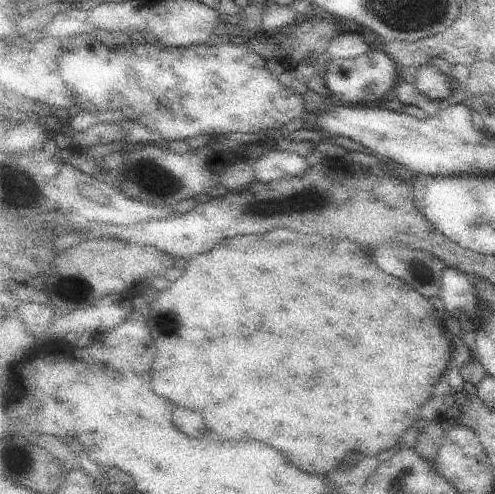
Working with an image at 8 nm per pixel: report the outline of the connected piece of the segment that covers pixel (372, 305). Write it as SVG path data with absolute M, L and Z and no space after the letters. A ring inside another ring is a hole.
M278 227L264 236L236 235L224 239L212 250L192 257L184 272L164 292L155 294L148 326L157 346L158 356L154 360L152 388L160 396L182 404L204 416L208 428L218 432L226 440L260 440L280 450L294 466L306 472L324 474L334 472L350 452L361 452L364 456L383 457L399 447L402 436L422 417L424 405L432 398L433 390L447 374L454 358L450 340L446 336L444 322L428 298L418 294L414 288L404 284L380 270L372 256L362 250L356 242L334 240L322 236L298 234L294 230Z

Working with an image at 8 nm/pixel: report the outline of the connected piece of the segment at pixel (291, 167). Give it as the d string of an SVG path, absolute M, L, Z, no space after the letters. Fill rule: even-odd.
M268 149L252 162L256 178L270 184L271 182L303 173L309 165L303 156L284 150Z

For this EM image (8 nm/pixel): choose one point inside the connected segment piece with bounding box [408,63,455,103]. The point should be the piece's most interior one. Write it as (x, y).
(432, 83)

